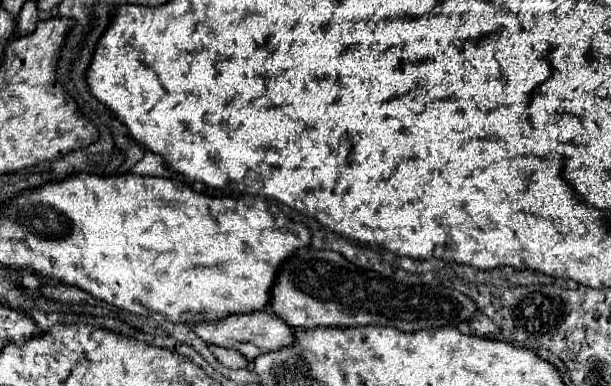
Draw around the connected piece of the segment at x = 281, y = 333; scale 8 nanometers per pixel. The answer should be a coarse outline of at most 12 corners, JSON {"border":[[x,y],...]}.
{"border":[[269,307],[201,321],[207,343],[237,349],[247,361],[293,341]]}

